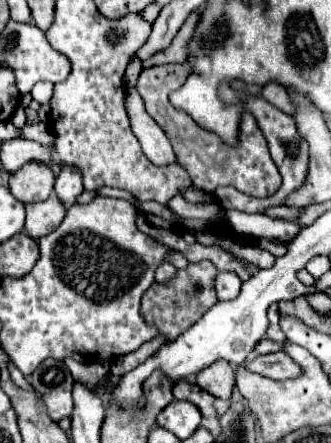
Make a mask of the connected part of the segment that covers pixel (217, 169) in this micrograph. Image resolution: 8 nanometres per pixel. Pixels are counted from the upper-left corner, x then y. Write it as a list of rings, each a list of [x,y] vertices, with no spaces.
[[[186,63],[150,67],[140,73],[136,89],[144,99],[148,115],[154,117],[154,121],[162,127],[164,133],[168,133],[170,141],[174,143],[178,165],[182,165],[190,173],[194,187],[212,193],[220,185],[232,185],[252,197],[270,197],[272,193],[276,193],[278,187],[282,185],[282,177],[274,161],[270,159],[264,135],[260,133],[256,119],[250,113],[244,113],[240,123],[240,143],[236,149],[232,149],[224,145],[214,133],[200,129],[184,111],[172,109],[172,105],[168,103],[168,95],[186,81],[186,75],[188,75]]]

